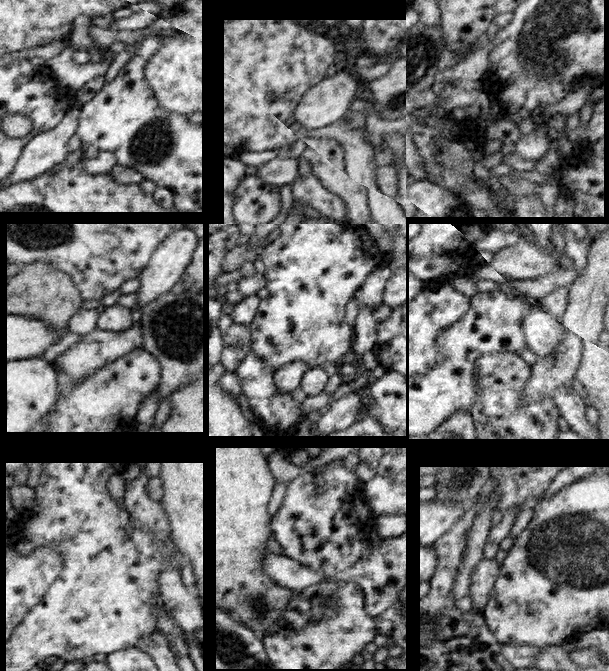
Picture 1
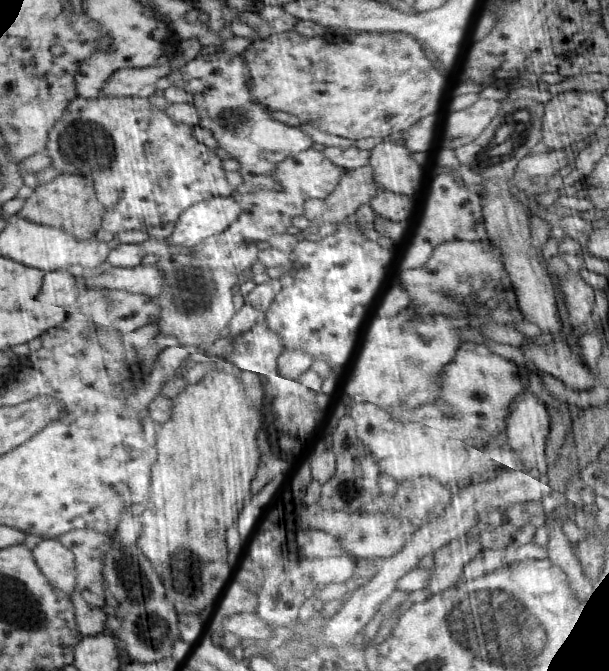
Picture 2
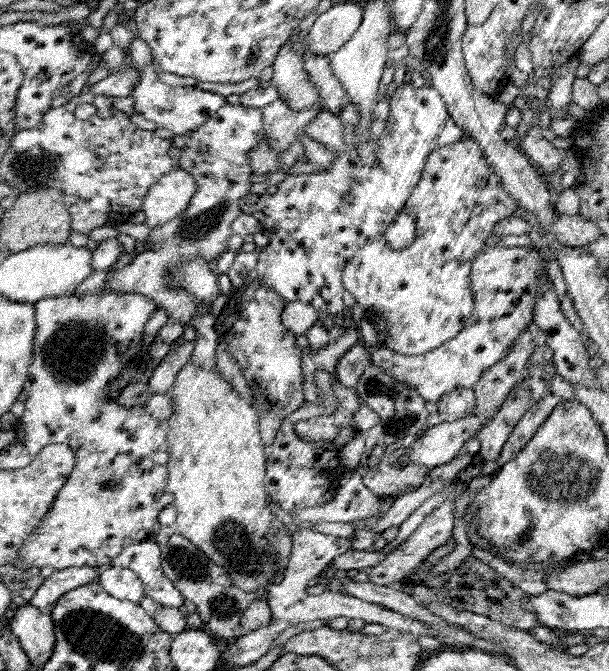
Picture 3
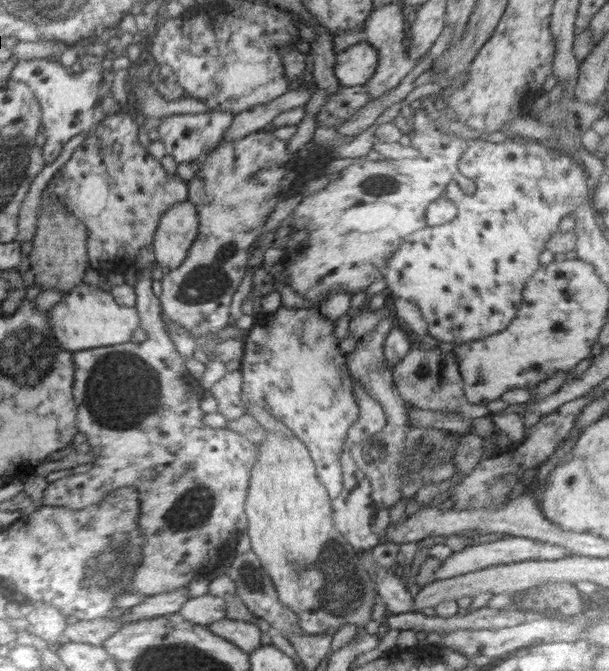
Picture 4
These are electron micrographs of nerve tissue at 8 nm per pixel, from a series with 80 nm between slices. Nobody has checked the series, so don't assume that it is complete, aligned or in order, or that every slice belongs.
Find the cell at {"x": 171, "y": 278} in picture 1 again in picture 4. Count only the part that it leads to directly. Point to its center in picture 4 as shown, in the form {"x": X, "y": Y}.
{"x": 174, "y": 233}

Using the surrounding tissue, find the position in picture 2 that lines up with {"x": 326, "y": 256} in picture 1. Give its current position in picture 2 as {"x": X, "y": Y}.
{"x": 359, "y": 273}

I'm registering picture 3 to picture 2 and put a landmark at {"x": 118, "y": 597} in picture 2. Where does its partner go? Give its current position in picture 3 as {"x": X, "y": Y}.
{"x": 189, "y": 594}

